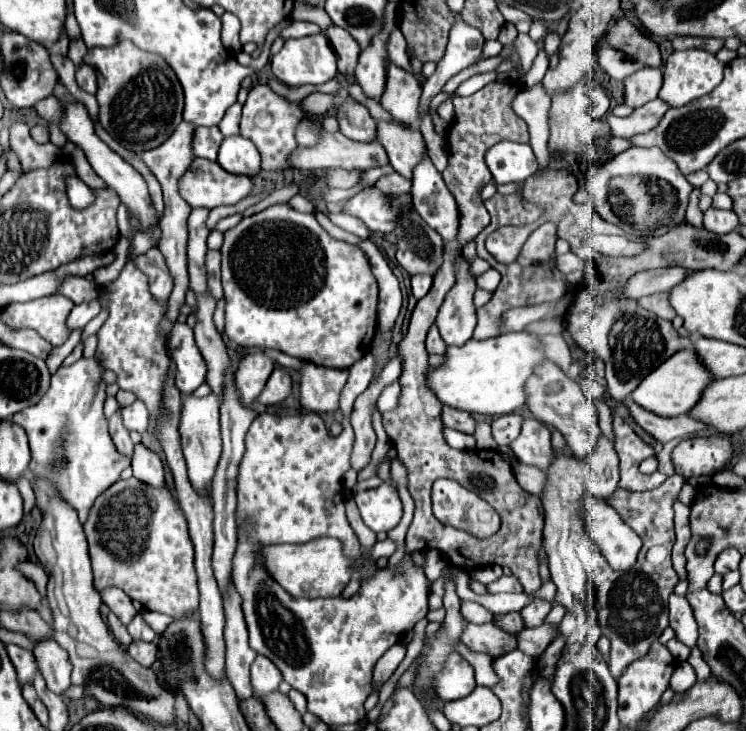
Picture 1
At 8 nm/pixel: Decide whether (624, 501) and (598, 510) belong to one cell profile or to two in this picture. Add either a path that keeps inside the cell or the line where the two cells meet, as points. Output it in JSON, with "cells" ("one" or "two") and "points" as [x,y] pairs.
{"cells":"two","points":[[638,555],[642,548],[641,538],[635,534],[635,531],[630,526],[623,522],[617,511],[611,508],[611,505],[608,505],[604,500]]}

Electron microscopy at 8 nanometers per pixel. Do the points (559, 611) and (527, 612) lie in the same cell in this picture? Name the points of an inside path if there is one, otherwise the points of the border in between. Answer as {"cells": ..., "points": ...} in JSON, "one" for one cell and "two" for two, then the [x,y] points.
{"cells":"two","points":[[544,624],[543,620],[545,619],[545,616],[547,616],[547,614],[549,614],[549,612],[551,611],[552,603]]}

